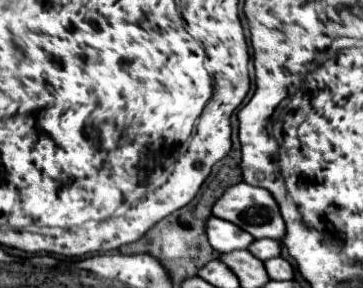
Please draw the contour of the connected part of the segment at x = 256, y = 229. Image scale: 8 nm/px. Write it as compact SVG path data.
M239 182L231 188L227 188L223 192L223 196L213 204L213 216L233 222L235 226L243 228L245 232L249 232L253 238L273 238L273 240L281 240L285 236L285 222L279 214L279 206L273 200L273 196L267 190L249 186L245 182Z

